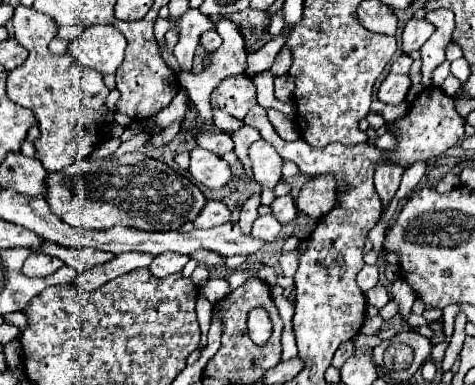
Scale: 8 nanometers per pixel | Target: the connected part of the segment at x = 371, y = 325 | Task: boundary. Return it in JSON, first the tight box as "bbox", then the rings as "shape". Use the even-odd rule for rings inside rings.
{"bbox":[361,315,383,335],"shape":[[[375,315],[375,317],[367,317],[365,323],[363,323],[361,333],[363,333],[363,335],[375,335],[375,333],[381,329],[381,325],[383,325],[383,319],[381,319],[379,315]]]}

